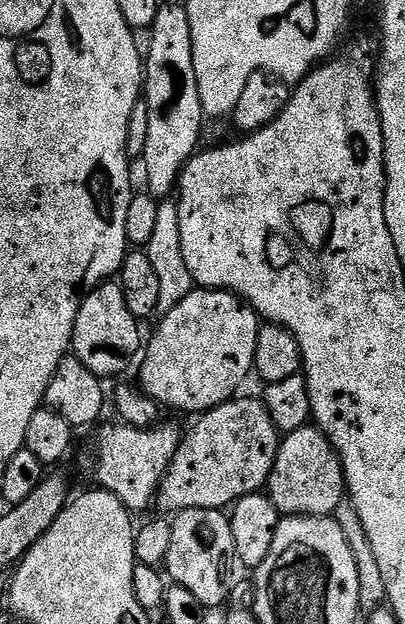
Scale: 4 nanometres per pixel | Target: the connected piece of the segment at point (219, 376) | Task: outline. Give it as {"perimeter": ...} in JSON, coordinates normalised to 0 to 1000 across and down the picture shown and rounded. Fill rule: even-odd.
{"perimeter":[[[486,460],[432,492],[405,497],[388,518],[388,529],[370,546],[365,542],[346,574],[348,628],[410,657],[430,655],[437,662],[486,662],[484,665],[504,665],[551,644],[578,641],[583,620],[615,598],[627,596],[630,550],[649,519],[635,500],[578,470],[560,470],[553,463]]]}

